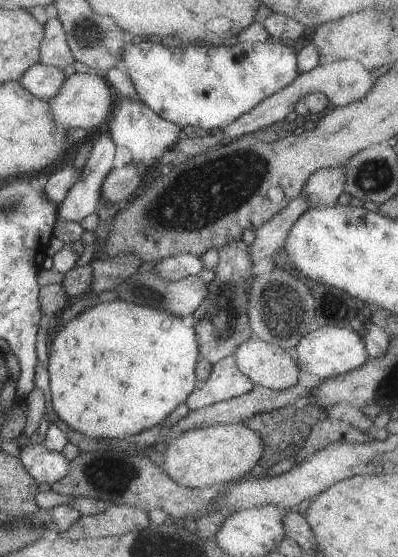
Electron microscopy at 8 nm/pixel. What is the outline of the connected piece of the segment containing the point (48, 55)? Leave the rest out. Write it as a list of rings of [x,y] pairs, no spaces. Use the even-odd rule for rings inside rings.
[[[57,17],[49,18],[44,23],[43,38],[38,46],[39,62],[63,69],[75,62],[72,52],[66,43],[66,34]]]

